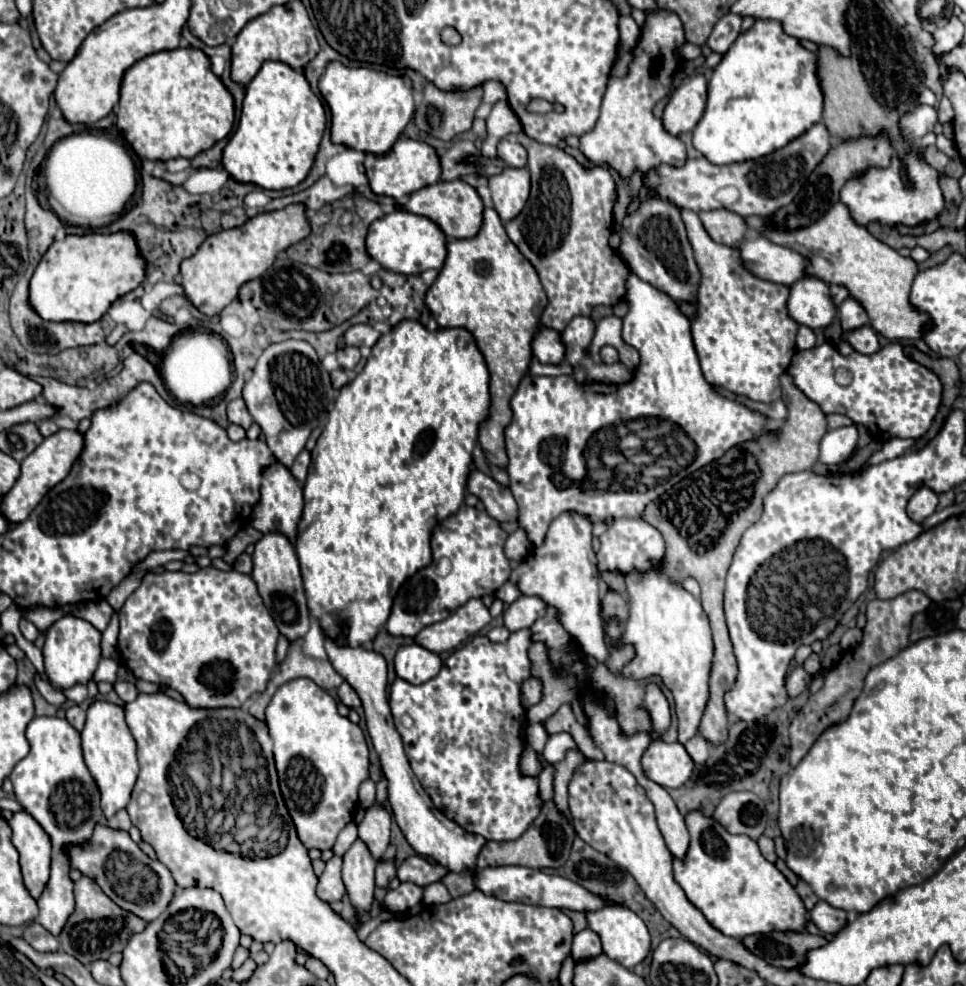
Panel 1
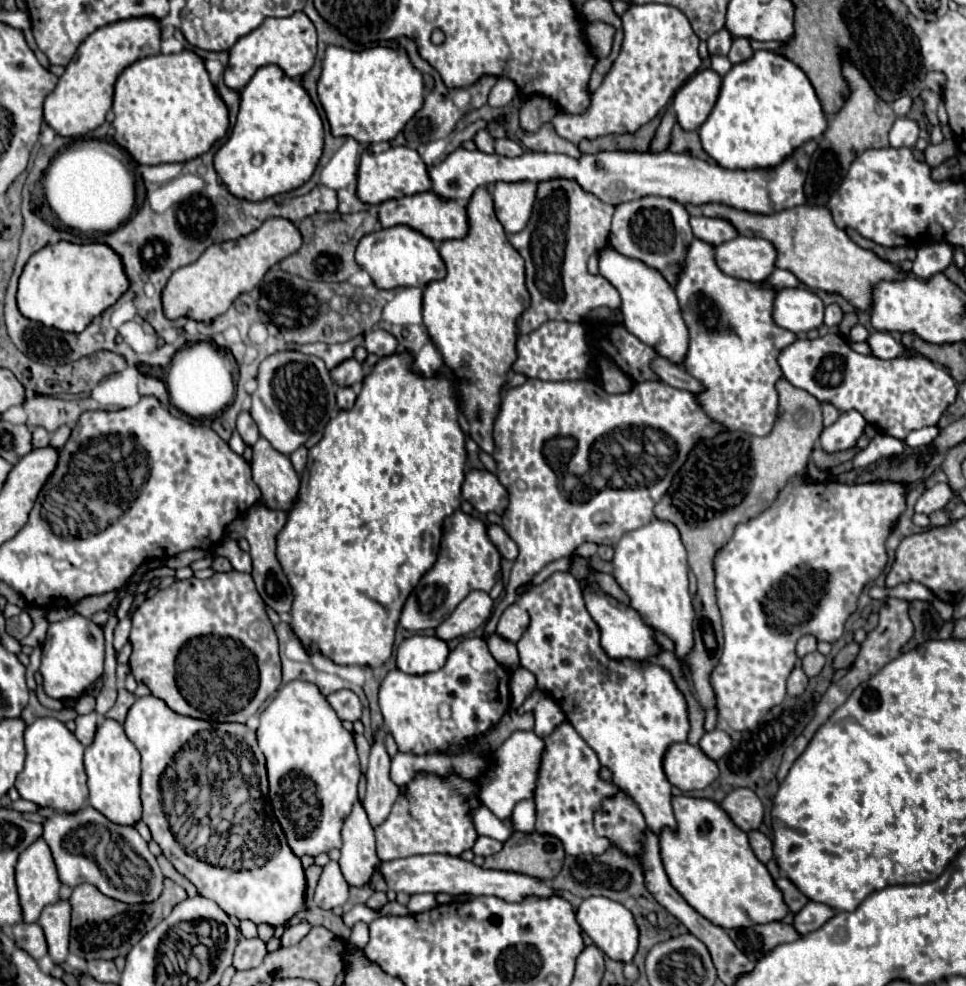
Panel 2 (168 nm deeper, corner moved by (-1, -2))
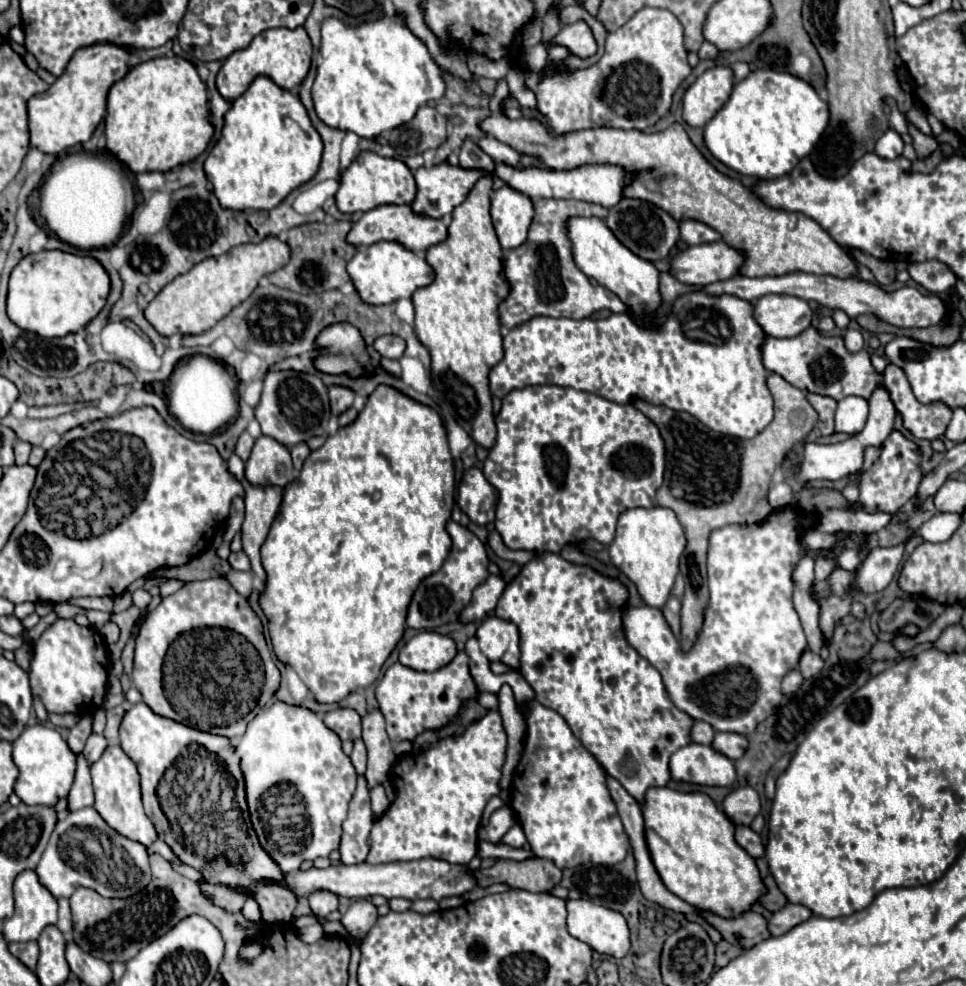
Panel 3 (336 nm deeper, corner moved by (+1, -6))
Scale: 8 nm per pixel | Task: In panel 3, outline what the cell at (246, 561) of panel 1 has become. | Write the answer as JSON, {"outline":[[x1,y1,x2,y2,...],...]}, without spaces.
{"outline":[[244,551,230,553,228,563,230,563,232,569,236,569,236,571,250,571,250,561,248,561,248,555,246,555]]}

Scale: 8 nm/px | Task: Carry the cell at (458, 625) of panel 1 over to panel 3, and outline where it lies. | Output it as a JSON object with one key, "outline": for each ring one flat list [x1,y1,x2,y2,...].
{"outline":[[490,575,486,579,486,583,482,583,480,587,474,589,472,593,472,601,462,609,458,621,460,623,474,623,474,621,480,621,484,617,484,613,492,613,496,603,498,603,498,597,502,595,506,583,502,577,498,575]]}

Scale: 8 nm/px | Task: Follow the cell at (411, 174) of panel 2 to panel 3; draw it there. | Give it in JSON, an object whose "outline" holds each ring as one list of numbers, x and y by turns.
{"outline":[[362,151,352,165,340,177,340,189,336,193,336,203,342,213,370,211,374,207,394,203,404,205,416,199,416,181,412,171,400,159,388,159,372,151]]}

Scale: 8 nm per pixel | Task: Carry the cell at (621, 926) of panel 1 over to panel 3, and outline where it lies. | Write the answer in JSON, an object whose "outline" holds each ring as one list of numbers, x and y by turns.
{"outline":[[566,901,568,931,572,937,588,943,596,953,626,957,630,951,630,931,622,913,594,905,592,901]]}

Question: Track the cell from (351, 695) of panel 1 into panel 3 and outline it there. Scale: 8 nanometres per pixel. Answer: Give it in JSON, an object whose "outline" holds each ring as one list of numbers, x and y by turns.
{"outline":[[338,707,338,709,328,711,324,715,324,723,332,731,336,731,342,741,346,741,346,739,356,741,360,737,360,733,362,733,360,715,354,709,348,709,348,707]]}

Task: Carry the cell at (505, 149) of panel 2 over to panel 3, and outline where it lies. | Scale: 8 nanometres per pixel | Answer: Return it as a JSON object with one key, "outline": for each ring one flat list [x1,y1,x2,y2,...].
{"outline":[[484,137,478,141,480,149,484,153,488,153,496,163,506,163,506,165,512,165,516,167,518,165,518,159,520,159,520,153,516,149,512,149,510,145,494,139,494,137]]}

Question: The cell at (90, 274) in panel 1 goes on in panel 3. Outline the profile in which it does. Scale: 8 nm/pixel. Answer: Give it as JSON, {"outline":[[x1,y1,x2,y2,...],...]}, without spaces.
{"outline":[[40,251,26,255,12,271,8,285,8,317,24,331,34,331,42,337,64,337,88,325,106,305,110,293,110,277,102,263,94,257,82,257,66,251]]}

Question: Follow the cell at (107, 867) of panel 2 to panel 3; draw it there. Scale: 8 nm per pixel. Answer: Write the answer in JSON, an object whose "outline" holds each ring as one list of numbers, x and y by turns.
{"outline":[[92,807,68,813,64,821,56,823,36,873,54,897,70,897,78,887,88,887,102,897,124,899,140,893,152,881,144,845,136,845,136,841,128,841,128,837,120,837,114,829,108,829]]}

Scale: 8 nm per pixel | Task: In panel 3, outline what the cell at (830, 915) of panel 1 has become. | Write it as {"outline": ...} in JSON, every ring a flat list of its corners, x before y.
{"outline":[[788,903,784,909,772,915,772,919,768,921,768,929,774,937,780,937,788,933,788,929,794,929,796,925,800,925,800,921,808,921,808,917,812,917,812,911,808,907]]}

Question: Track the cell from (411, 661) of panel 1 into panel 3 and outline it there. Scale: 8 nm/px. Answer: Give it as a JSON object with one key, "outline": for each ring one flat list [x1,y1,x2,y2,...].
{"outline":[[420,631,400,649,400,663,414,671,438,671,448,665,456,653,450,637,436,631]]}

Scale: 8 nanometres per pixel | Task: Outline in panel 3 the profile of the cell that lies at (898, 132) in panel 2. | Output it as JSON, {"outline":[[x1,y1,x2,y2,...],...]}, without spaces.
{"outline":[[888,129,878,141,876,141,876,153,880,157,886,157,886,159,896,159,902,155,902,149,904,149,904,141,900,137,900,133,896,133,894,129]]}

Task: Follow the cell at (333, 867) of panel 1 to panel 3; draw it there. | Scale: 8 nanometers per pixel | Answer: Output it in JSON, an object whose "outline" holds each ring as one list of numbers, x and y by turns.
{"outline":[[318,889,316,893,310,893,310,909,314,915,326,917,328,913,338,909,338,897,334,893,328,893,324,889]]}

